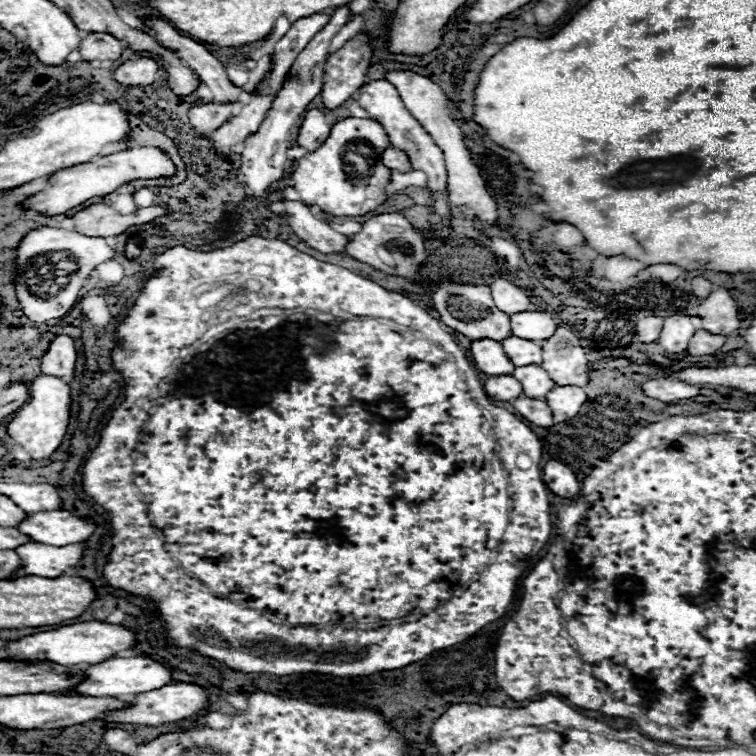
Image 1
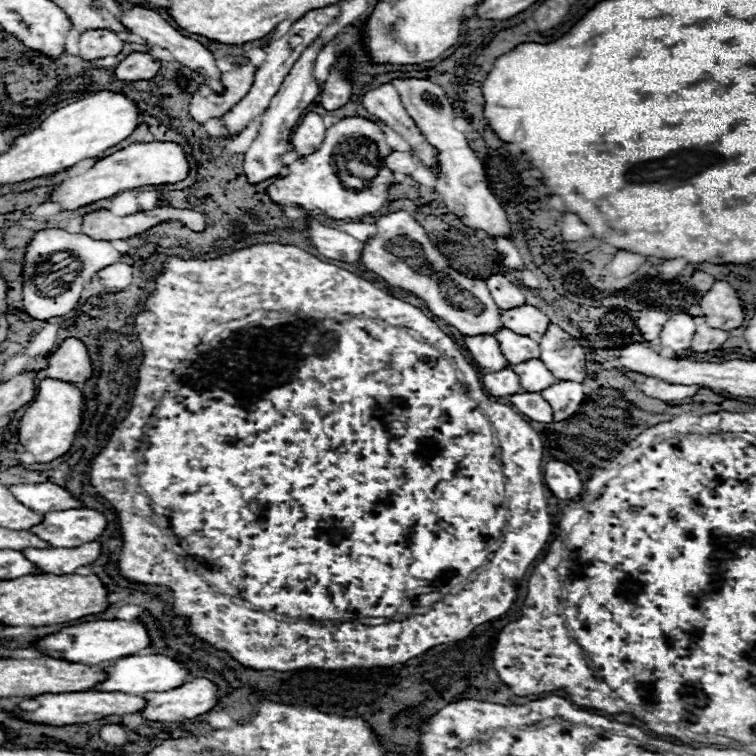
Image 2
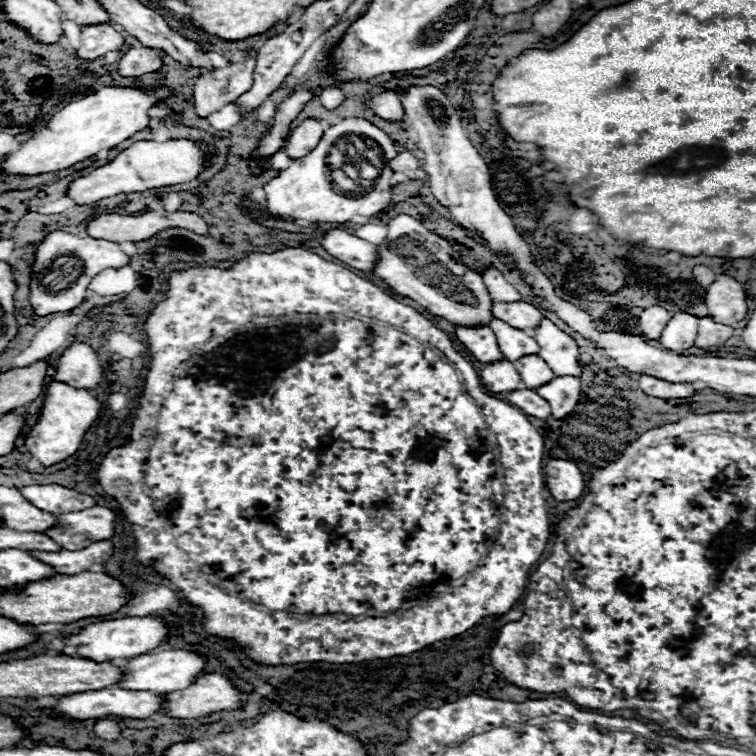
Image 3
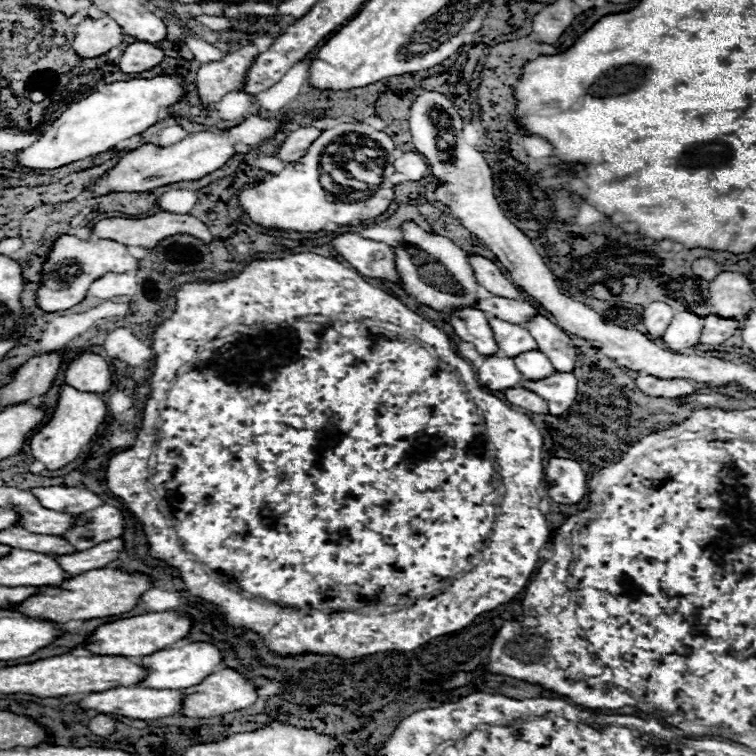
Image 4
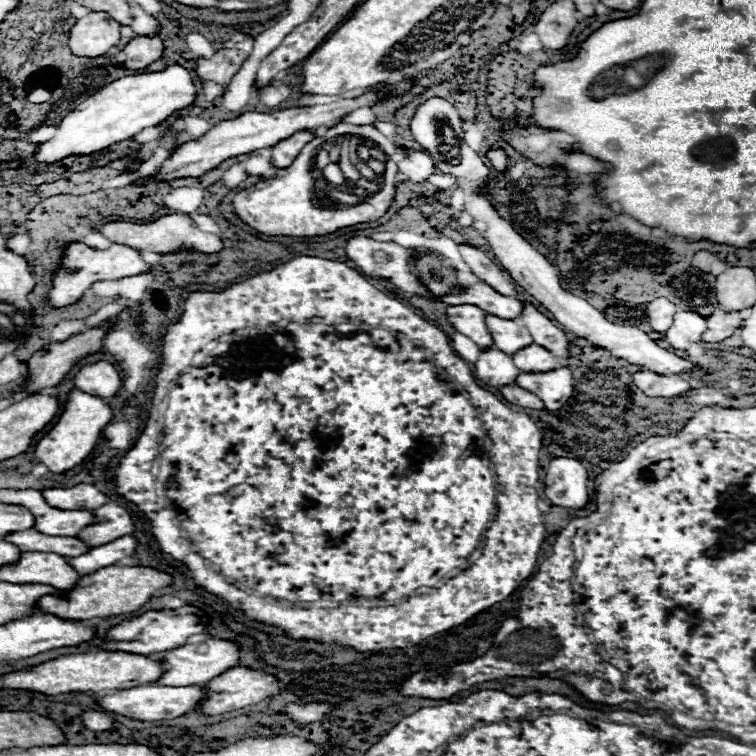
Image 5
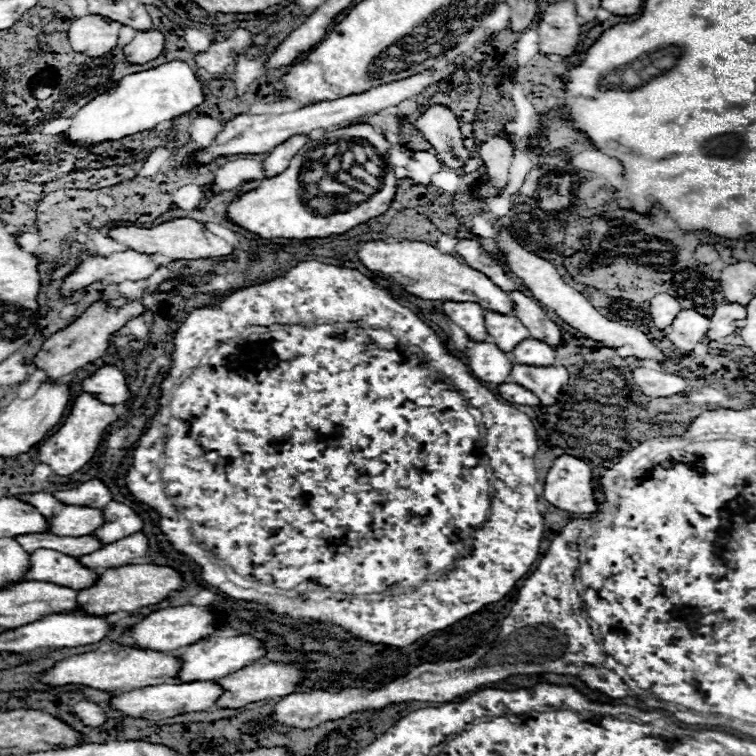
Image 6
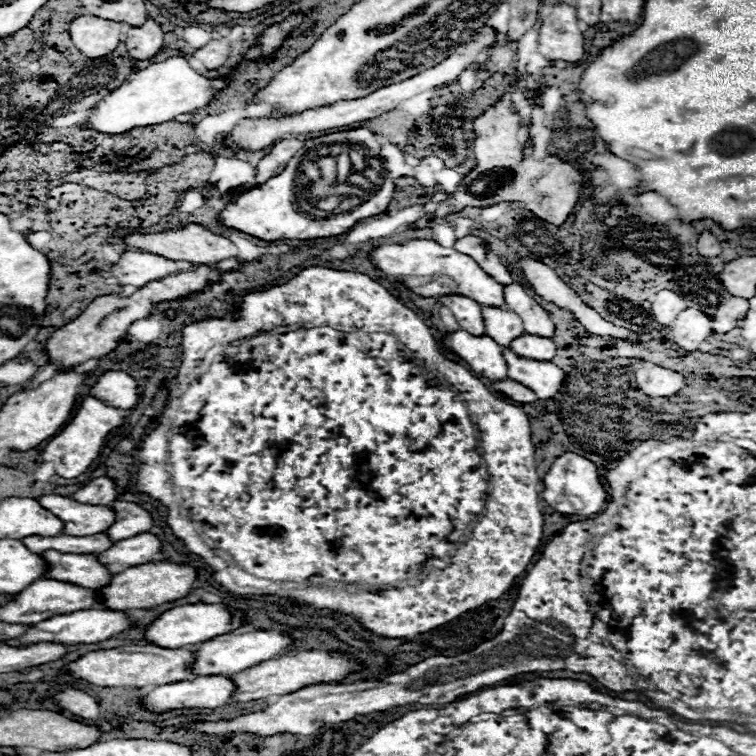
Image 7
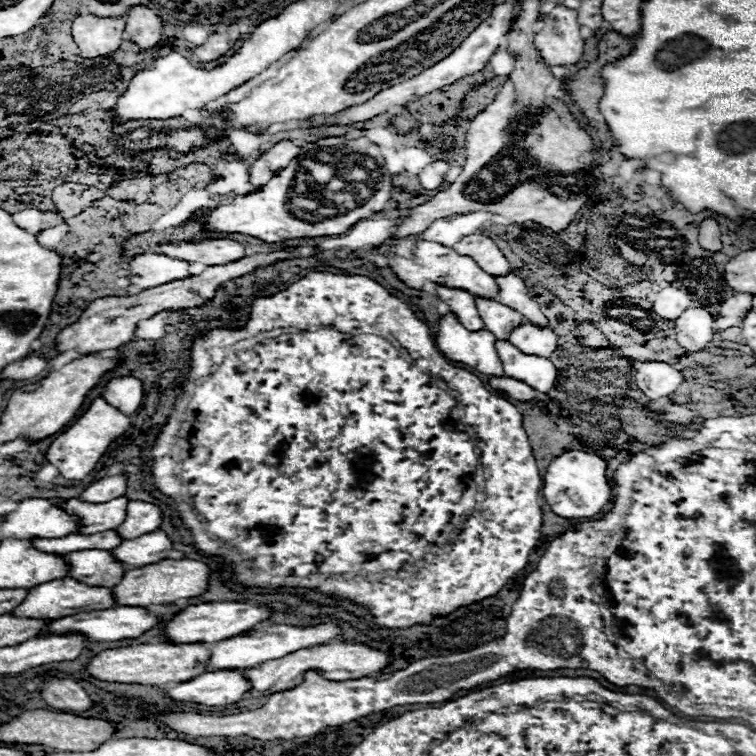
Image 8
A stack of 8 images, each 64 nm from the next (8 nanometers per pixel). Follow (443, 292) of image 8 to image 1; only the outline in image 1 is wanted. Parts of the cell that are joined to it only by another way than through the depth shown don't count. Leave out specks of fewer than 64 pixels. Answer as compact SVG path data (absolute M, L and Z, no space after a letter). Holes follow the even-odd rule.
M474 340L470 342L470 352L476 362L476 366L486 372L488 376L502 376L512 374L514 364L504 354L500 342L496 340Z

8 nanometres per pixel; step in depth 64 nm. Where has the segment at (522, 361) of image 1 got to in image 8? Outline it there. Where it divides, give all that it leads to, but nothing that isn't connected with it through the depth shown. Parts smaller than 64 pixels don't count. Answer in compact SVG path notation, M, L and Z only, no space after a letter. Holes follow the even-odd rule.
M476 298L478 312L486 324L486 330L490 330L498 340L506 340L510 332L520 324L522 316L514 308L504 306L498 300L488 298Z

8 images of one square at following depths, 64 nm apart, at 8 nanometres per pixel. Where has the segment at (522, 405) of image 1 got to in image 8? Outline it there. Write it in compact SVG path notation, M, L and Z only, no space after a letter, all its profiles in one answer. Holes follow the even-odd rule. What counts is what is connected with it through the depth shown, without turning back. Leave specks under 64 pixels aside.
M490 376L488 378L488 384L494 388L494 390L502 390L506 392L508 396L516 398L516 400L532 400L536 396L536 390L520 380L514 380L510 376Z

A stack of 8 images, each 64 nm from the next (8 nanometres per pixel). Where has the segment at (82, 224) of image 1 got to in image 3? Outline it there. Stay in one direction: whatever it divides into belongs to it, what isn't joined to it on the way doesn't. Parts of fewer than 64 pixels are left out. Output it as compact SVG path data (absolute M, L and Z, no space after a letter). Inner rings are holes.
M166 210L144 212L144 214L138 214L138 216L102 214L102 216L88 222L86 232L92 238L102 238L102 240L112 240L112 242L142 242L142 240L150 240L158 232L164 232L164 230L170 230L170 228L184 228L184 230L190 230L190 232L194 232L198 236L208 234L208 226L200 216L196 216L192 212L166 212Z

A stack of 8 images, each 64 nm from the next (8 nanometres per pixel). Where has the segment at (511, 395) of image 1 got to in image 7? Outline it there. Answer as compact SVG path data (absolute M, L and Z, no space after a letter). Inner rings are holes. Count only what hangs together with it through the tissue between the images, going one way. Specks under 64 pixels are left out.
M456 330L444 334L442 340L444 350L454 356L466 360L466 364L484 378L504 380L506 378L506 360L502 358L500 344L496 344L490 336L472 336L466 330Z

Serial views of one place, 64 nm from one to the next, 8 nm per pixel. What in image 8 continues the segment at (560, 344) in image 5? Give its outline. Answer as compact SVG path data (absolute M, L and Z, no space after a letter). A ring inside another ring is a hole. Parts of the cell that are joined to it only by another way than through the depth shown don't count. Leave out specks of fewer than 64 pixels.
M510 270L508 276L496 276L496 284L500 284L500 302L502 304L516 308L526 320L532 320L538 326L548 324L546 316L540 312L536 298L530 294L524 280L514 270Z

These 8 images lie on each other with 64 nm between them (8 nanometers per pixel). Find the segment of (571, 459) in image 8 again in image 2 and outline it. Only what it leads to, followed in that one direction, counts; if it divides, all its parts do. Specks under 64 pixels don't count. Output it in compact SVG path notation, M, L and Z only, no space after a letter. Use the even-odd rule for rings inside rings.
M552 460L544 466L544 482L560 500L572 500L580 496L584 488L580 474L570 464L560 460Z

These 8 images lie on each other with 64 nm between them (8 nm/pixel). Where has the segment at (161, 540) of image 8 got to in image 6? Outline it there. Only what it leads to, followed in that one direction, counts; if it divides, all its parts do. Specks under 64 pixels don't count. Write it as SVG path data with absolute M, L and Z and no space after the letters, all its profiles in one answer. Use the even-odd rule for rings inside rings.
M136 532L128 538L122 538L118 542L106 544L104 548L80 556L80 562L96 568L96 570L108 570L108 568L120 568L130 564L134 558L144 558L148 554L148 538L142 532Z

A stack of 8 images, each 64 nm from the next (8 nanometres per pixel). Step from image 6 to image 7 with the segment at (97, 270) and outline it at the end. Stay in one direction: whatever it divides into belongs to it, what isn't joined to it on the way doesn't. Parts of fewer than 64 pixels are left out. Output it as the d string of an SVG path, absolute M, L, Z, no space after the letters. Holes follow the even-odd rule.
M130 250L120 256L120 264L112 266L112 276L120 280L120 284L134 284L142 288L148 282L162 280L166 276L182 272L176 262L158 256L158 254L148 254L140 250Z

